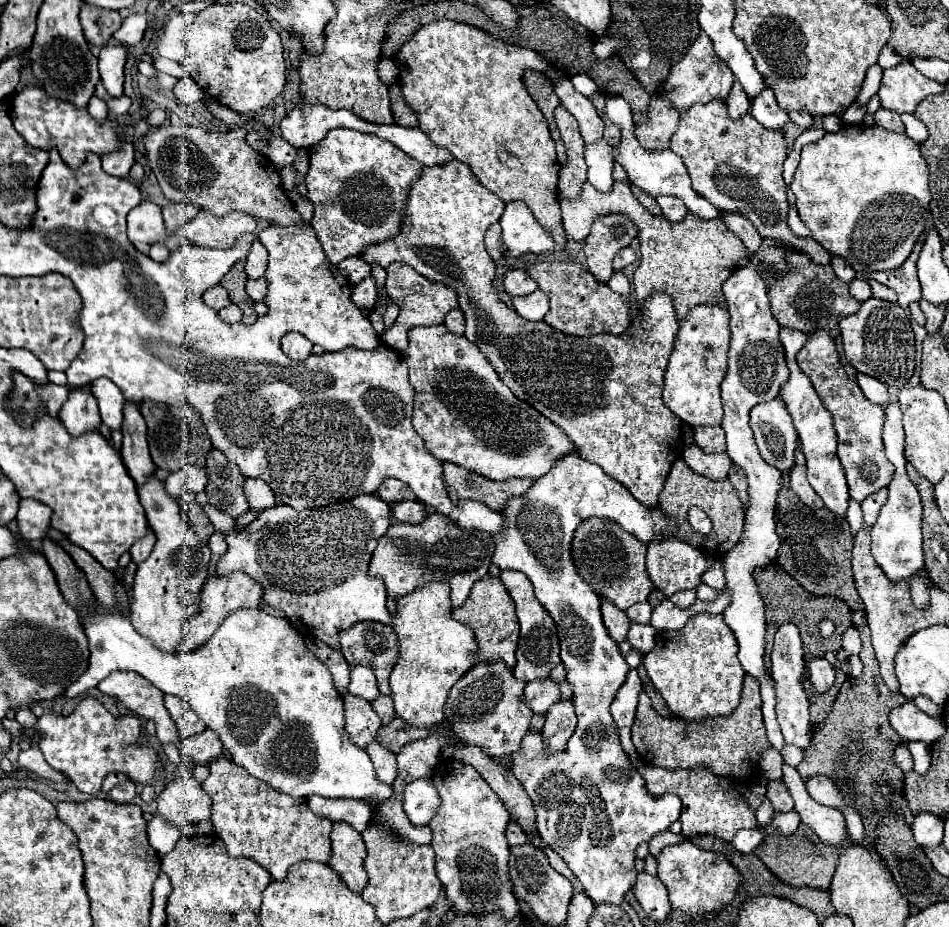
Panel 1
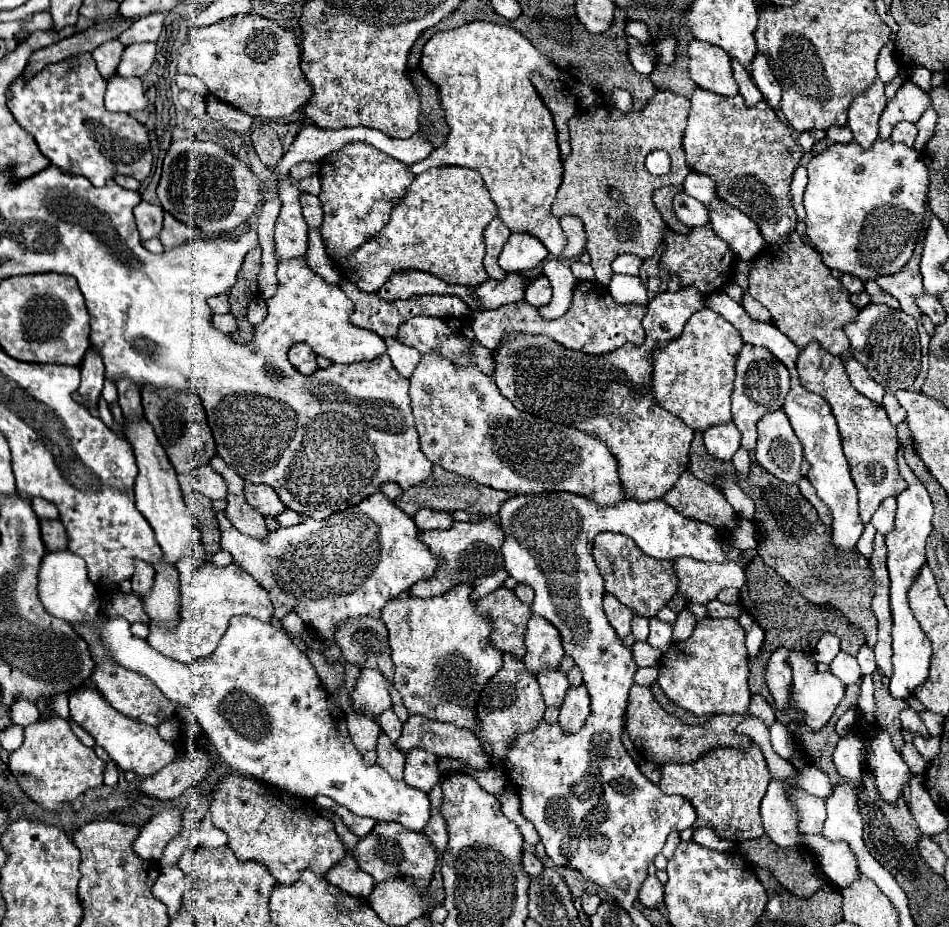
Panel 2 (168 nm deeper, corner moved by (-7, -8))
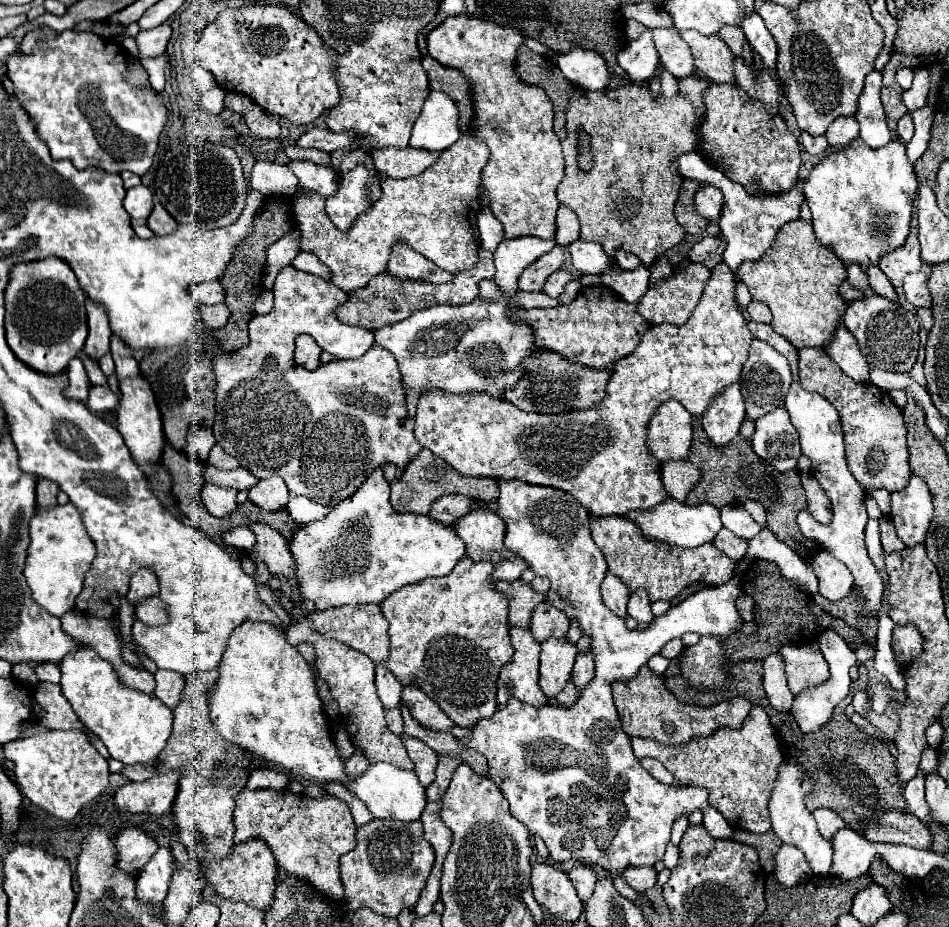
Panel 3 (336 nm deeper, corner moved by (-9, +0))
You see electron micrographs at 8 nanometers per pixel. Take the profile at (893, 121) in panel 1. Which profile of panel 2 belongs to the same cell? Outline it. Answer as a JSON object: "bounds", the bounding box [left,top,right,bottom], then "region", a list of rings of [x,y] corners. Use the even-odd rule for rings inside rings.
{"bounds":[891,122,917,148],"region":[[[909,122],[897,124],[893,128],[893,134],[891,134],[891,140],[893,142],[905,142],[909,148],[913,146],[915,138],[917,138],[917,128],[915,128],[915,124],[909,124]]]}

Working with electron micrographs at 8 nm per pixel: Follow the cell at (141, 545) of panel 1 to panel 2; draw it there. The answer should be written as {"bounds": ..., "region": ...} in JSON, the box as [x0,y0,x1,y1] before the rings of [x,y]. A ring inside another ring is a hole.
{"bounds":[131,560,155,596],"region":[[[143,560],[135,564],[135,574],[131,578],[131,586],[133,586],[133,594],[135,596],[145,596],[151,586],[153,586],[153,576],[155,576],[155,570],[151,564],[145,564]]]}

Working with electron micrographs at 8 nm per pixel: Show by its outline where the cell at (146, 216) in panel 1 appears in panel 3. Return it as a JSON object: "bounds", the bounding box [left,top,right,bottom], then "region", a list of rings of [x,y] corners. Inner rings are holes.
{"bounds":[123,186,153,222],"region":[[[135,186],[135,188],[129,188],[127,190],[127,196],[123,200],[123,206],[125,210],[129,212],[129,216],[133,220],[139,220],[139,222],[145,222],[147,216],[151,214],[151,208],[153,208],[153,194],[149,188],[145,186]]]}

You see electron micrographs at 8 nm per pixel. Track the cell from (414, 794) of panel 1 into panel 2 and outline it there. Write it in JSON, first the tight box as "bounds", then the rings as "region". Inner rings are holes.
{"bounds":[39,550,429,830],"region":[[[55,550],[47,552],[41,560],[39,568],[39,600],[55,618],[67,620],[69,624],[83,622],[93,624],[99,628],[105,646],[113,654],[117,664],[141,672],[143,676],[151,678],[157,688],[171,700],[189,706],[203,726],[207,738],[217,748],[219,756],[235,770],[249,774],[257,780],[269,782],[293,796],[299,798],[313,798],[317,794],[333,798],[337,804],[345,806],[357,816],[369,816],[375,822],[399,822],[409,830],[423,830],[429,820],[429,796],[419,792],[417,788],[405,784],[403,780],[393,780],[379,764],[367,766],[361,760],[355,744],[349,740],[345,714],[341,708],[335,706],[331,694],[323,688],[319,676],[315,674],[309,658],[289,640],[283,628],[275,628],[271,624],[259,622],[251,616],[235,616],[223,634],[219,648],[213,652],[209,660],[199,660],[197,664],[181,664],[175,662],[159,652],[155,652],[147,640],[135,638],[129,630],[129,622],[125,618],[99,618],[99,594],[95,584],[87,580],[87,564],[81,556],[73,554],[71,550]]]}

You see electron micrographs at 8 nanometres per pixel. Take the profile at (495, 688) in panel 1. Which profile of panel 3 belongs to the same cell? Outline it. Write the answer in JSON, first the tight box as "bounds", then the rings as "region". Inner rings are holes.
{"bounds":[497,628,547,708],"region":[[[511,628],[511,644],[515,648],[513,660],[501,668],[497,678],[497,706],[503,708],[507,700],[517,698],[531,706],[547,704],[547,696],[539,688],[539,652],[541,646],[533,640],[529,630]]]}

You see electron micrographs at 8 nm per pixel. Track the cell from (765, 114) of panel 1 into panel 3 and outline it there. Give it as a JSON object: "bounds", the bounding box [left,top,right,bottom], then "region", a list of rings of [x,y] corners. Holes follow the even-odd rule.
{"bounds":[741,12,777,70],"region":[[[751,12],[743,18],[743,24],[741,24],[753,52],[761,58],[763,66],[767,70],[775,70],[775,60],[777,60],[777,46],[775,46],[775,40],[773,36],[769,34],[767,26],[763,24],[761,16],[757,12]]]}

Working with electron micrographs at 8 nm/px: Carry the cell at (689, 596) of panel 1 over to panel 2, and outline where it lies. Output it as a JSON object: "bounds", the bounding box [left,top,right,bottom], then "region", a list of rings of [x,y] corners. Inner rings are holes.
{"bounds":[673,612,695,642],"region":[[[681,612],[677,616],[677,622],[673,624],[673,642],[683,642],[687,640],[691,634],[693,634],[693,628],[695,628],[695,620],[693,616],[689,616],[689,612]]]}

